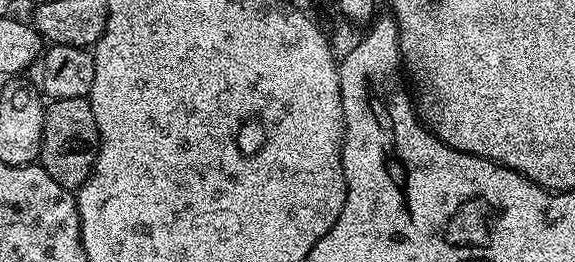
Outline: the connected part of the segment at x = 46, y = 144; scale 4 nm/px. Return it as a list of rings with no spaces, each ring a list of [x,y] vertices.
[[[88,97],[59,99],[45,105],[39,164],[47,171],[47,175],[51,175],[51,179],[55,179],[55,183],[70,191],[80,189],[93,170],[97,158],[97,142],[97,124]]]

